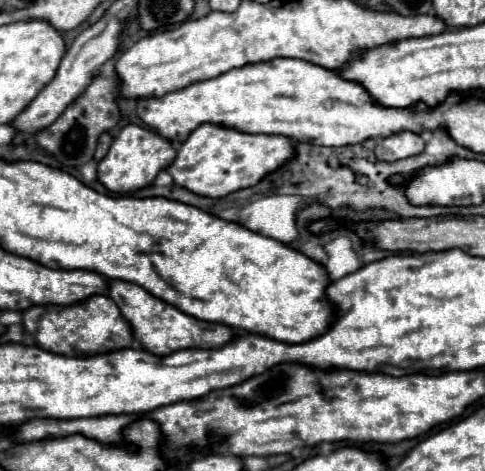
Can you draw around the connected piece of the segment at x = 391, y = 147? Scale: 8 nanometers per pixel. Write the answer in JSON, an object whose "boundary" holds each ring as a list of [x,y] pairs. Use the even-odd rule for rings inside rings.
{"boundary":[[[400,131],[390,137],[378,139],[376,157],[384,161],[404,159],[408,155],[418,155],[424,149],[424,139],[412,131]]]}

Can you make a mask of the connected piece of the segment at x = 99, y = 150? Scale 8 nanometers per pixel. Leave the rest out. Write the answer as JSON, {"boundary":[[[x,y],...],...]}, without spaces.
{"boundary":[[[108,133],[100,135],[100,139],[98,139],[98,147],[96,147],[96,155],[94,155],[96,161],[102,161],[102,159],[104,159],[104,155],[106,155],[108,149],[110,149],[110,143],[112,143],[112,137],[110,137]]]}

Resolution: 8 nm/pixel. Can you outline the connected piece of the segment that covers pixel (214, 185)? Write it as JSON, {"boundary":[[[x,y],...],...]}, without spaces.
{"boundary":[[[200,125],[178,149],[176,159],[166,171],[172,175],[174,185],[184,187],[202,197],[226,197],[232,191],[252,187],[268,171],[284,165],[294,157],[294,147],[290,139],[280,139],[280,135],[248,135],[236,129],[220,125]]]}

